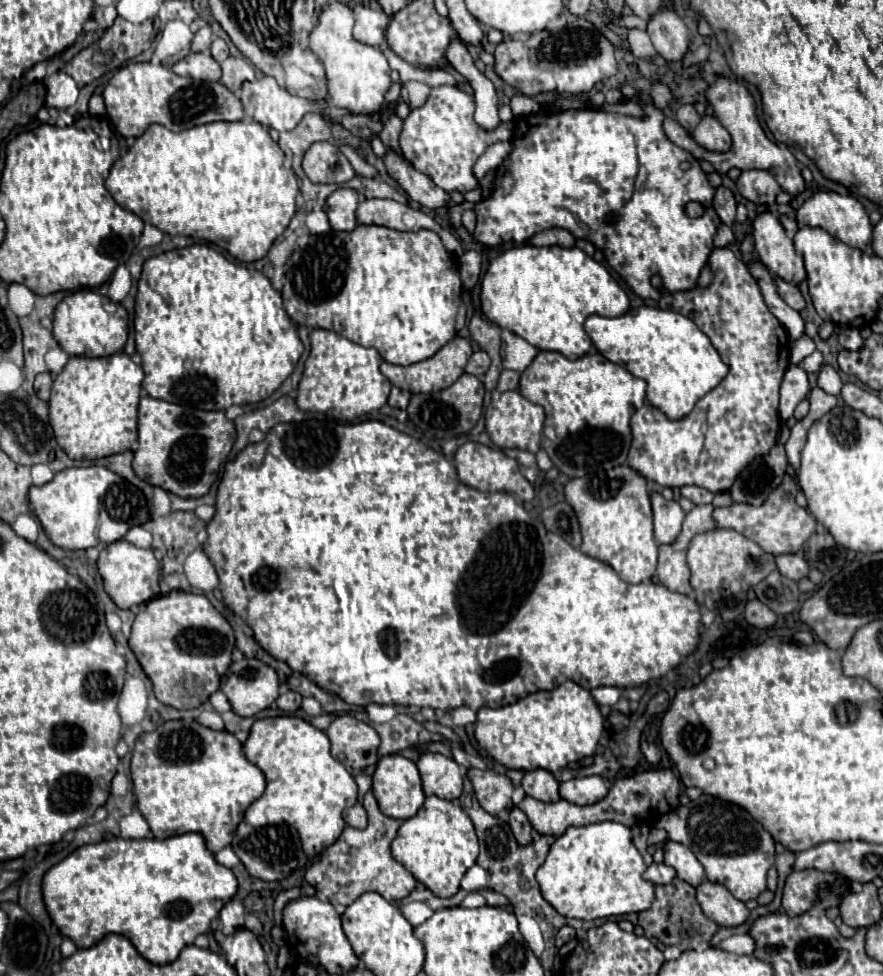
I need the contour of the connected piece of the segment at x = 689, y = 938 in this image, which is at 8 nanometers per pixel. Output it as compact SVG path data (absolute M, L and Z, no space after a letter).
M674 878L670 884L656 886L656 900L652 906L638 914L638 924L644 928L646 938L656 938L658 942L666 946L678 946L684 950L704 950L706 944L710 944L712 936L718 932L718 924L704 916L698 900L696 900L696 888L686 884L680 878Z

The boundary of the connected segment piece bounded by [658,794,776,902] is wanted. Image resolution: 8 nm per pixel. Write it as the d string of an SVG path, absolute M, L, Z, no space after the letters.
M702 794L688 806L680 806L658 820L658 828L668 832L668 838L688 846L706 870L710 882L718 882L742 902L758 898L766 886L766 874L774 866L774 840L744 808L720 798Z

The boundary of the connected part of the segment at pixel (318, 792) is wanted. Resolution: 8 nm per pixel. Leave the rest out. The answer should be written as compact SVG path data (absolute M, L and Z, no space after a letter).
M276 716L256 720L248 740L244 742L246 758L256 764L266 776L264 794L250 804L244 814L244 820L238 824L238 830L232 840L236 856L242 860L246 870L260 880L282 880L298 868L306 868L314 856L324 848L332 846L342 830L346 828L342 812L348 806L354 806L358 800L358 786L352 774L332 758L328 736L296 716Z

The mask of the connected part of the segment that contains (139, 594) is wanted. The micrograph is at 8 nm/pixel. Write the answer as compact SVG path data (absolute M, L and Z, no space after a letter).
M118 540L118 544L108 544L102 548L98 558L98 572L104 582L104 590L116 602L118 608L132 608L142 602L148 602L158 596L158 580L162 574L160 562L154 556L152 548L138 548L126 540Z

